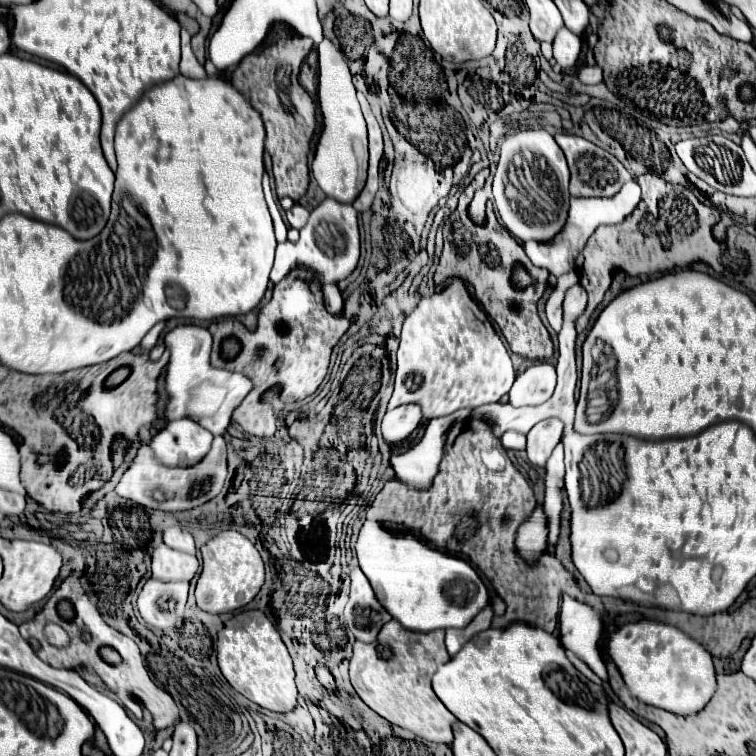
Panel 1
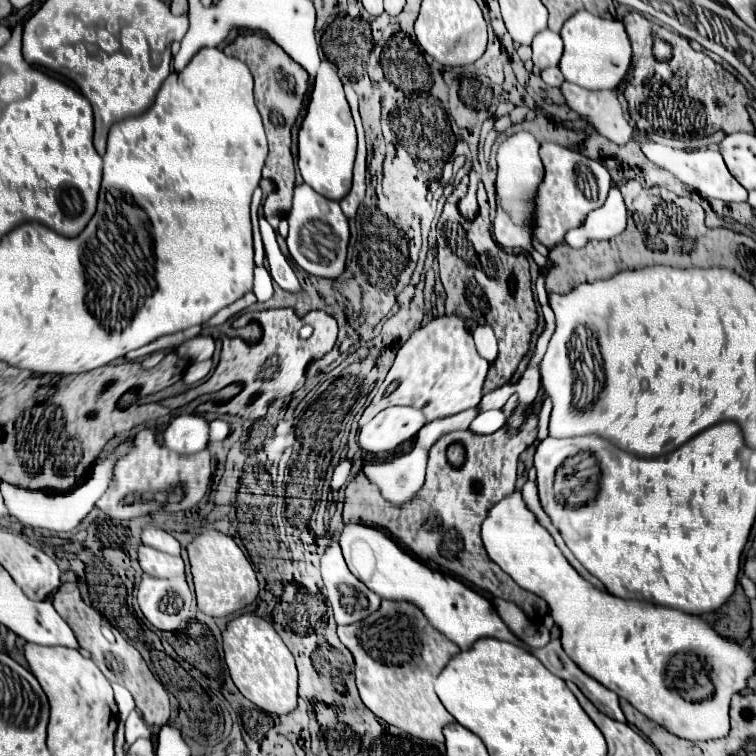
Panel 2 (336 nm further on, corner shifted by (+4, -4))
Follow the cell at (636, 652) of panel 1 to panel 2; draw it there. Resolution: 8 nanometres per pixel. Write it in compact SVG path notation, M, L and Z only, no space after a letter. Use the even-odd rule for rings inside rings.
M515 490L513 494L505 496L501 502L497 502L491 510L489 510L489 516L485 518L483 522L483 544L485 544L485 550L489 554L489 558L503 570L507 572L521 588L541 596L547 604L549 604L549 610L551 610L551 616L555 620L555 624L561 628L561 644L563 644L563 650L567 652L567 656L571 660L575 660L575 664L579 664L589 676L597 678L603 686L607 686L609 690L613 690L619 698L625 698L627 702L631 702L639 712L643 712L645 716L649 716L651 720L659 722L661 726L665 726L669 732L673 732L675 736L679 738L687 738L687 740L713 740L713 738L723 738L729 734L729 702L731 702L731 696L735 692L741 692L745 686L747 686L747 678L753 674L753 658L749 656L747 650L743 650L741 646L721 638L707 622L703 622L701 618L693 616L693 614L685 614L681 610L673 610L673 608L665 608L665 606L655 606L655 604L647 604L647 602L637 602L637 600L623 600L623 598L617 598L613 594L607 594L607 592L601 592L597 590L595 586L591 586L585 578L581 578L575 568L565 560L565 556L561 554L561 550L557 548L555 540L551 538L551 534L539 524L537 516L527 508L523 496L519 490ZM701 672L707 672L709 674L709 682L697 682L697 676L701 676Z

